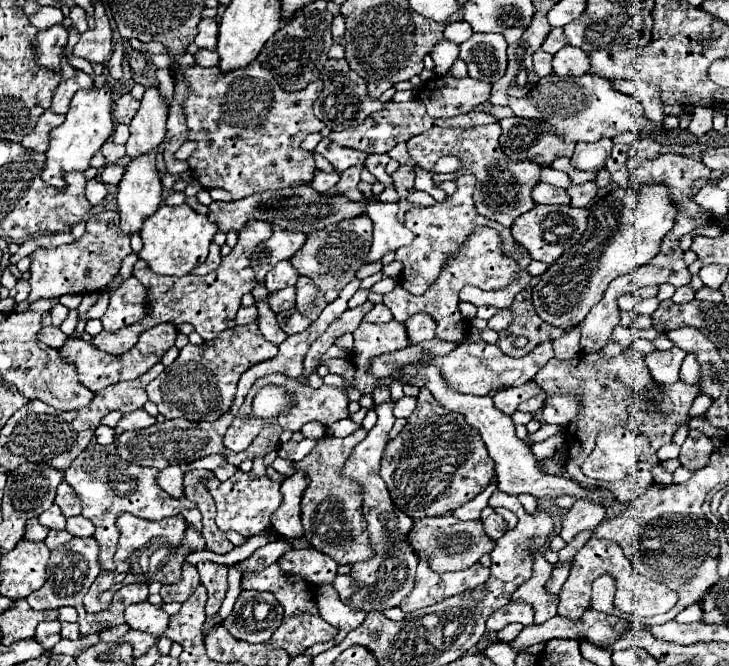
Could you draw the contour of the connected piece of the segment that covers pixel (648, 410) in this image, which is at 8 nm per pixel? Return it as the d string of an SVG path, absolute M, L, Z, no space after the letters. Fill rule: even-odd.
M626 349L620 357L604 357L600 353L578 353L574 359L568 359L568 361L560 361L560 359L550 359L540 371L538 375L534 377L534 381L546 391L546 393L576 393L576 397L580 397L582 405L580 405L580 411L578 415L568 423L566 427L566 449L568 449L568 465L566 465L566 471L570 475L570 479L582 483L582 487L604 487L612 490L612 493L616 495L616 499L619 502L631 501L633 498L640 496L646 492L648 485L652 483L652 473L650 469L658 463L658 457L656 453L650 453L650 447L660 447L660 439L664 439L664 443L672 443L672 435L676 433L676 429L680 425L686 423L688 419L688 411L690 411L690 405L694 403L694 399L698 397L698 385L686 385L682 381L670 385L668 389L662 389L662 399L660 401L648 401L646 395L648 395L648 389L654 389L656 383L652 381L652 375L648 373L648 367L644 363L644 357L640 353L636 353L634 349ZM606 427L626 427L626 429L636 433L642 438L643 446L640 456L640 463L636 465L636 469L626 475L624 479L618 479L618 481L602 481L596 479L588 479L584 477L584 473L580 471L580 465L584 463L584 459L592 453L592 447L594 447L594 439L596 435L606 429Z

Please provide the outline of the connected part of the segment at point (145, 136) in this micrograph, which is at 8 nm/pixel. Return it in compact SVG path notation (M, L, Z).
M148 87L136 117L130 123L130 139L126 143L128 157L140 157L154 151L166 137L166 107L158 89Z

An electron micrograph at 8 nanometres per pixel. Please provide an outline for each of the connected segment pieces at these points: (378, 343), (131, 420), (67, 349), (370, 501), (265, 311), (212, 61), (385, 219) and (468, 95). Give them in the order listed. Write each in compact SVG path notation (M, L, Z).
M362 321L360 327L354 331L354 349L356 349L356 389L360 393L372 393L374 387L378 383L388 383L392 381L392 377L388 379L376 379L372 375L366 373L366 367L370 365L372 357L380 355L380 353L390 353L390 351L398 351L402 347L406 347L408 335L402 323L398 321L390 321L390 323L366 323Z
M144 409L140 411L134 411L128 415L128 429L130 431L136 431L136 429L144 429L144 427L150 427L156 423L156 417L150 417Z
M172 323L156 325L154 329L146 331L146 333L140 337L140 341L138 341L128 353L122 353L122 355L108 355L108 353L96 349L96 347L94 347L92 343L88 343L88 341L68 337L68 341L66 341L64 347L60 349L60 353L62 353L68 361L72 361L72 363L76 365L80 383L82 383L84 387L88 387L90 391L100 391L100 389L104 389L104 387L108 387L108 385L118 383L118 381L136 379L136 377L140 377L142 373L146 373L152 365L156 365L156 363L162 359L162 355L164 355L170 347L174 347L176 335L178 335L178 331L176 331L176 327L174 327Z
M386 401L382 405L376 407L378 413L378 421L372 427L372 431L368 433L368 437L358 443L352 451L352 455L348 457L346 465L344 465L344 475L356 483L362 485L364 489L364 517L368 521L368 533L370 533L370 543L372 549L376 551L376 555L368 561L356 563L352 565L352 577L360 583L364 583L366 589L360 589L358 593L352 595L352 609L362 609L366 613L370 611L380 611L384 613L386 609L398 607L402 603L402 599L412 591L414 585L414 575L416 575L416 565L418 565L418 557L414 555L414 551L410 549L410 545L406 543L406 535L412 529L412 519L402 513L400 509L396 509L396 505L392 503L388 489L384 485L384 481L378 475L378 467L380 467L380 457L384 453L384 447L388 443L388 433L396 421L396 417L392 415L394 409L394 401Z
M268 297L262 299L260 303L254 301L254 305L258 307L258 313L260 313L260 331L264 333L264 337L266 337L268 341L276 343L276 345L284 343L288 335L278 327L278 323L276 323L276 313L268 307Z
M198 49L194 59L202 67L216 67L218 65L218 55L216 55L216 51L210 51L210 49Z
M374 201L374 203L368 203L366 209L368 209L368 217L374 223L374 239L372 239L366 263L380 261L386 253L412 243L412 231L406 229L396 219L398 203Z
M450 71L426 81L416 99L426 105L430 117L456 117L476 109L490 99L490 85L474 81L472 77L456 79Z

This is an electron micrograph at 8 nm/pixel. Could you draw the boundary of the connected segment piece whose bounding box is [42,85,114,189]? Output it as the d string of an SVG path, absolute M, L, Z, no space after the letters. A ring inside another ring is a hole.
M110 85L104 87L90 87L90 89L80 89L72 103L70 111L66 113L66 121L52 129L50 133L50 149L46 151L46 167L42 171L42 179L56 187L64 189L64 179L62 175L66 171L86 171L90 167L92 155L108 141L108 137L114 133L114 123L110 109L112 107L112 89Z

